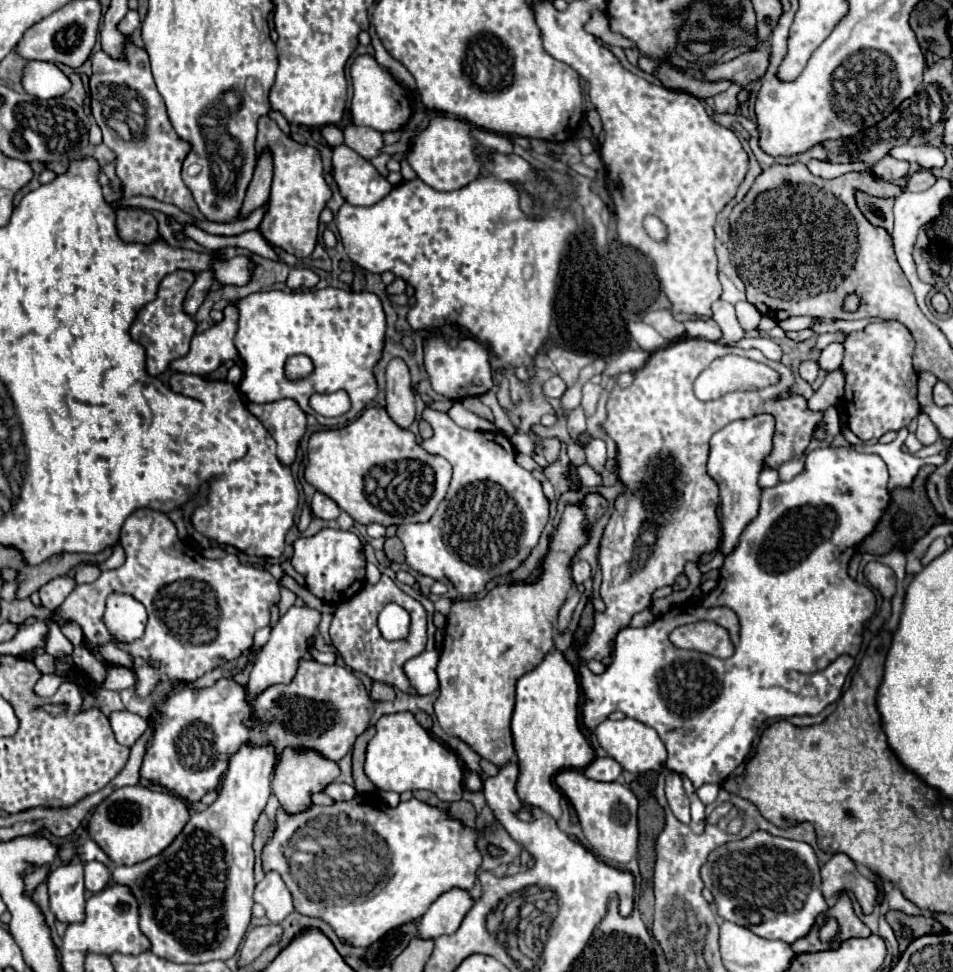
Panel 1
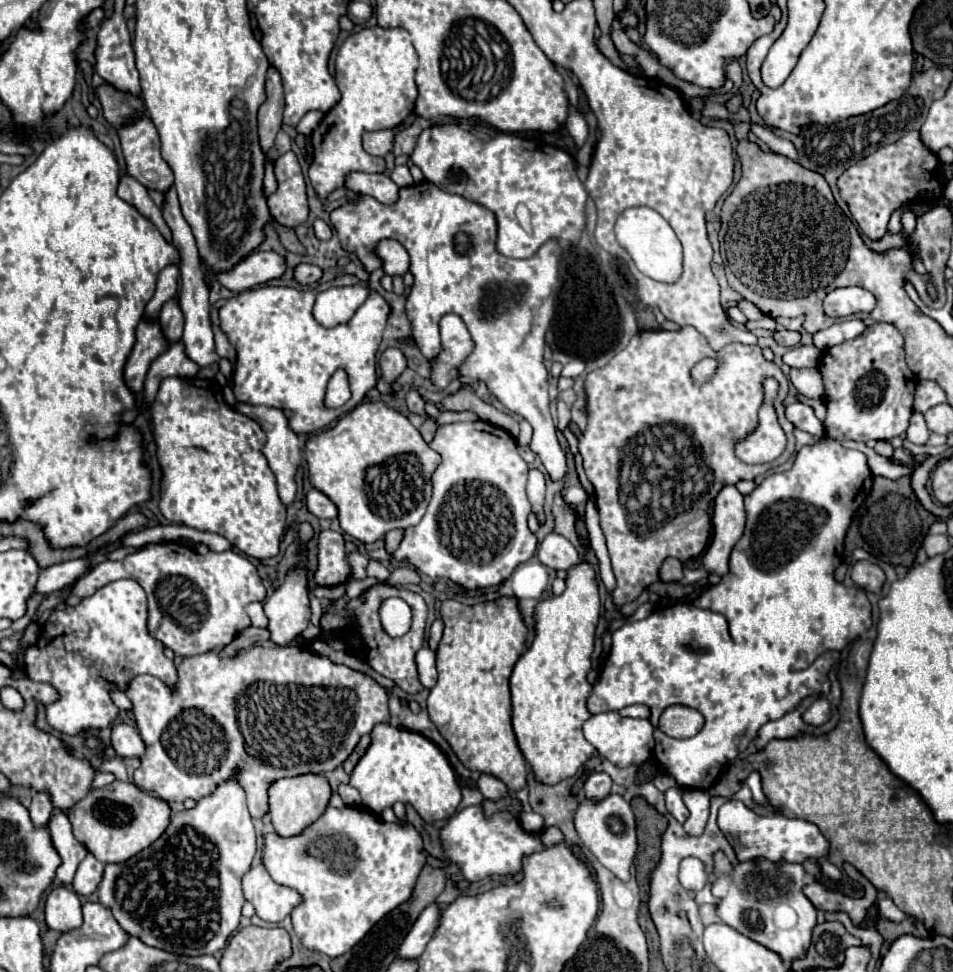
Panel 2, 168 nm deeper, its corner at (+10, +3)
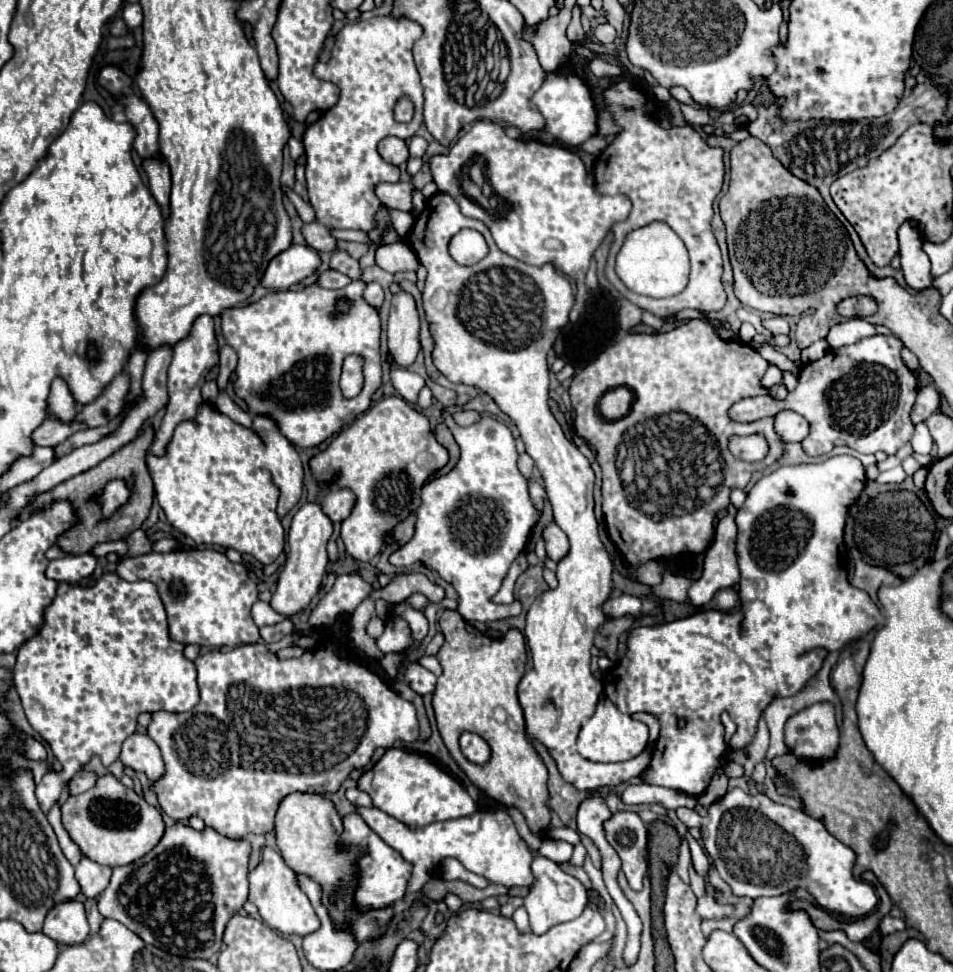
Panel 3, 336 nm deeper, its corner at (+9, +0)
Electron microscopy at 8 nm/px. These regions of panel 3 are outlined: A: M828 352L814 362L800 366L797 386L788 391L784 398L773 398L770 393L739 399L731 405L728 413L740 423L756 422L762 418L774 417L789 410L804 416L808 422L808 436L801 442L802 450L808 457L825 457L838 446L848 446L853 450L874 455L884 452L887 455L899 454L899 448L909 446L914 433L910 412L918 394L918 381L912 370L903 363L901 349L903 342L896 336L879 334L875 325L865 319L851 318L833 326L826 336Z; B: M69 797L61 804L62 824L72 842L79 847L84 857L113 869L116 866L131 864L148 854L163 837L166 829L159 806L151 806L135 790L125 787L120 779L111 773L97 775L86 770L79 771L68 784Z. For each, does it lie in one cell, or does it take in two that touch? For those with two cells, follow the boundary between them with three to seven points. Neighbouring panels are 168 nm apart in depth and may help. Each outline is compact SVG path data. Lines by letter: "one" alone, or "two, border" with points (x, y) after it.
A: two, border (878, 333), (863, 337), (850, 344), (829, 348)
B: two, border (97, 775), (94, 784), (88, 789), (78, 794), (70, 795)

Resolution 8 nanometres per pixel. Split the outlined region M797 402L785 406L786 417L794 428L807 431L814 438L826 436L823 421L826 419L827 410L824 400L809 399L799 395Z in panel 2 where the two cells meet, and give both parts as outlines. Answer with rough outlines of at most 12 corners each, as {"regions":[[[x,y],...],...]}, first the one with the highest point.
{"regions":[[[799,395],[801,402],[814,409],[816,418],[825,421],[827,410],[824,400],[809,399]],[[798,400],[786,405],[794,428],[817,439],[826,436],[823,422],[809,404]]]}

